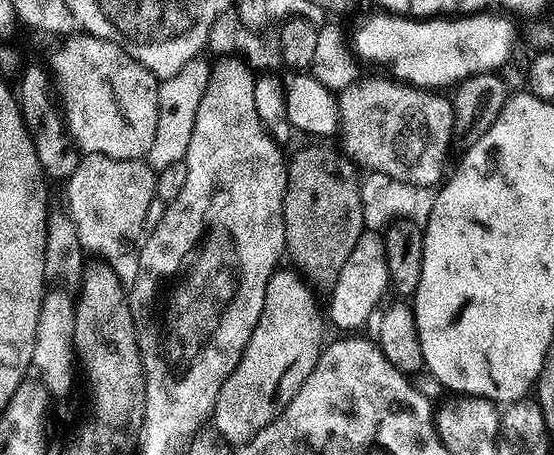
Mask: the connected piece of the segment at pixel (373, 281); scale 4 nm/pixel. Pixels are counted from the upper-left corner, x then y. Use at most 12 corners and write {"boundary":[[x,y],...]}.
{"boundary":[[363,230],[329,291],[352,332],[388,294],[384,237]]}

